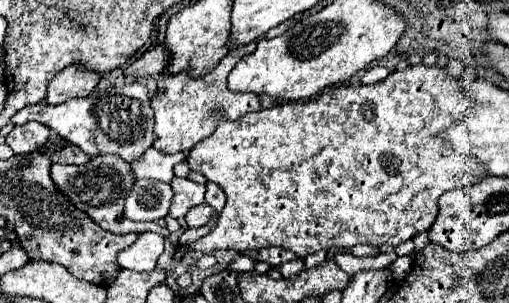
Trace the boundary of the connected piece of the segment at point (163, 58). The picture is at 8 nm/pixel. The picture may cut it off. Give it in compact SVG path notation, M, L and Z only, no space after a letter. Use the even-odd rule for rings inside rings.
M156 46L152 50L148 50L146 54L142 54L138 60L134 60L134 64L130 64L124 74L126 76L154 76L154 74L162 74L170 64L170 52L164 46Z

